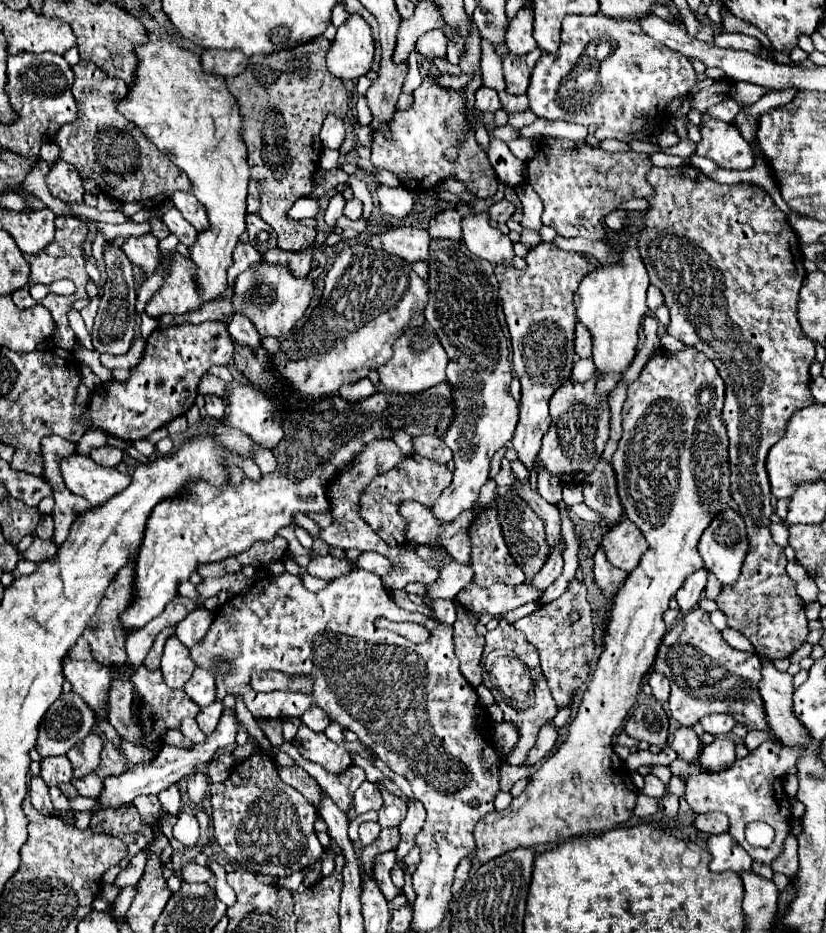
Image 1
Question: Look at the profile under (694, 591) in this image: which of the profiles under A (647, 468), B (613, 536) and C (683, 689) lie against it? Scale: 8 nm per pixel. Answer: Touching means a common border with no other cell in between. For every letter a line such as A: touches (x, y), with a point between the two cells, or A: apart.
A: touches (685, 578)
B: apart
C: touches (689, 610)

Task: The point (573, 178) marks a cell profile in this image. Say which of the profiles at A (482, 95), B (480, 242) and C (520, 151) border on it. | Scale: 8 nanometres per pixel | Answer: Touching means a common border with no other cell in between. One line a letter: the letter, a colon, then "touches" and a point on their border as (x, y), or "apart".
A: apart
B: apart
C: touches (534, 153)

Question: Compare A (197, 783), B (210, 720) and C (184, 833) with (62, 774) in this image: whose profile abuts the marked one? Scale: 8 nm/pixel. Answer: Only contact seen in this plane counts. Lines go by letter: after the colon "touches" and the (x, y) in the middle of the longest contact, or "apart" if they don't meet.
A: apart
B: apart
C: apart

